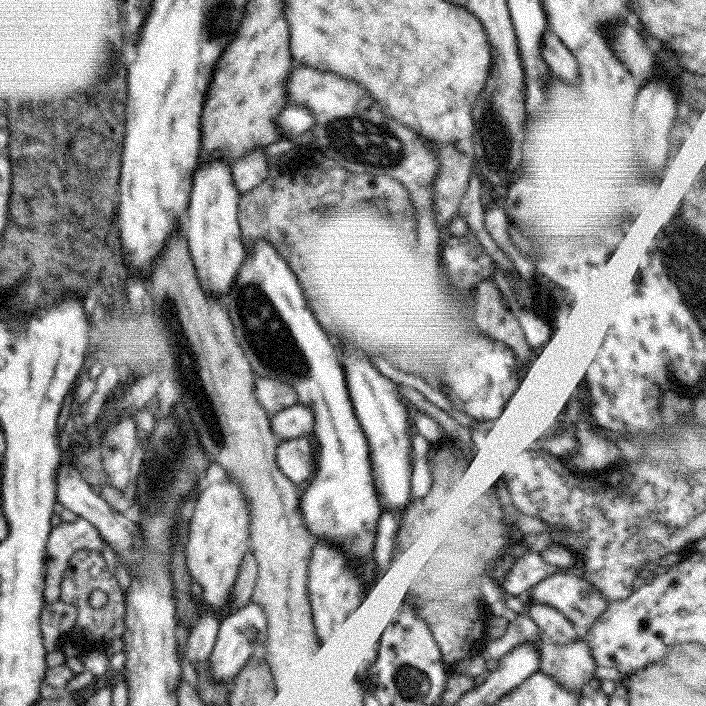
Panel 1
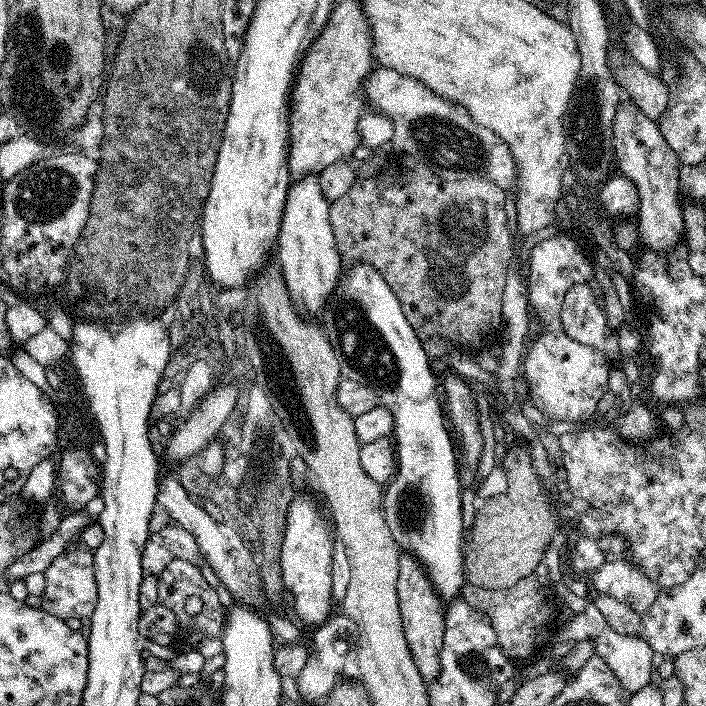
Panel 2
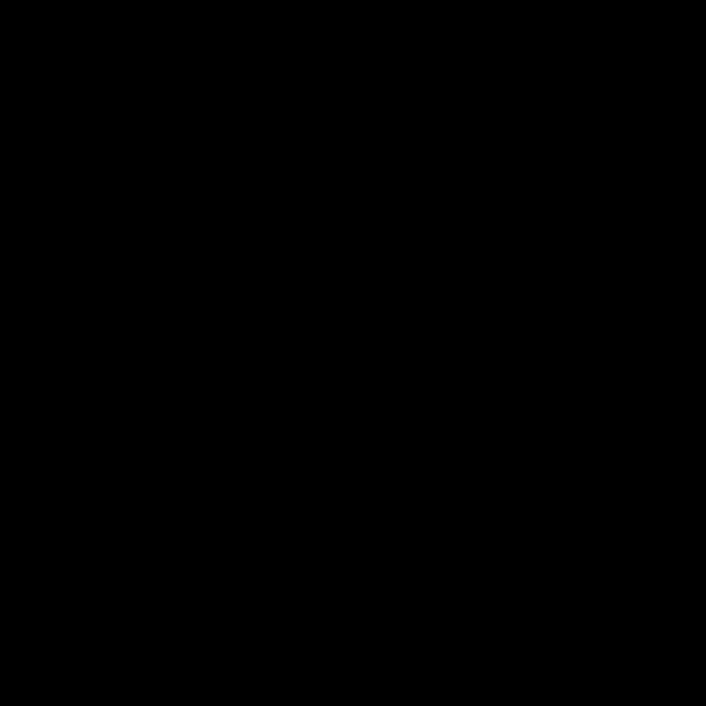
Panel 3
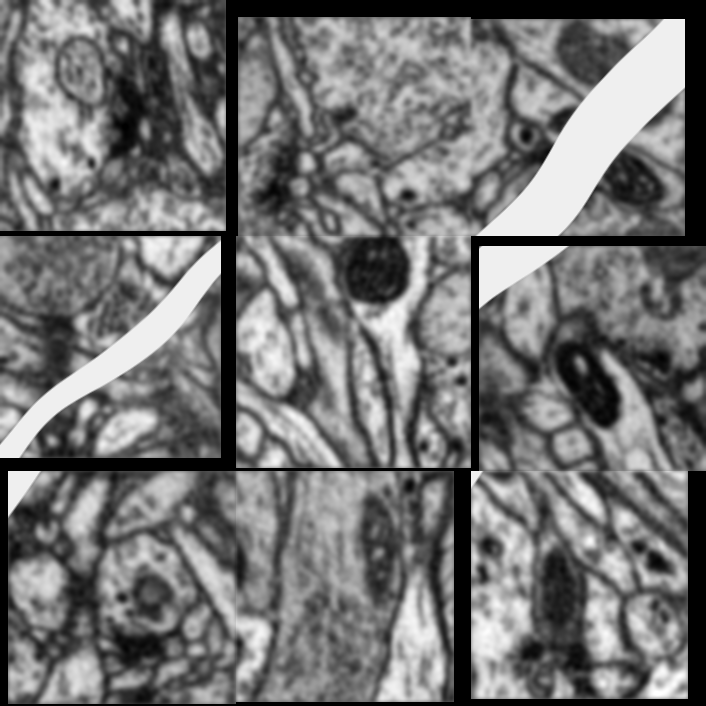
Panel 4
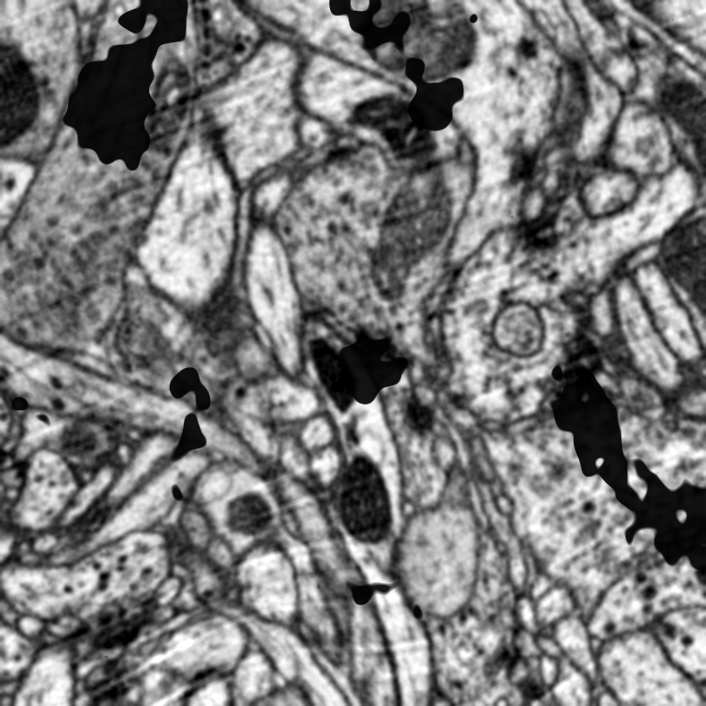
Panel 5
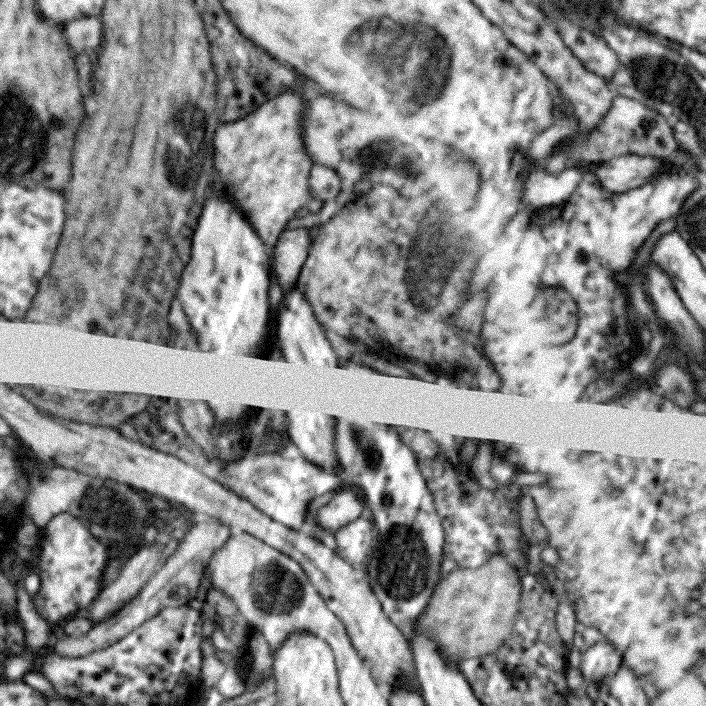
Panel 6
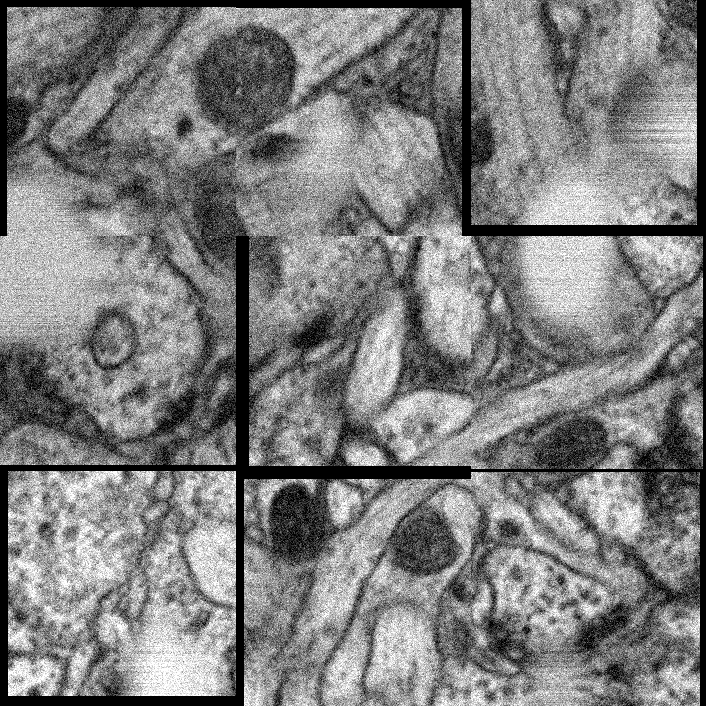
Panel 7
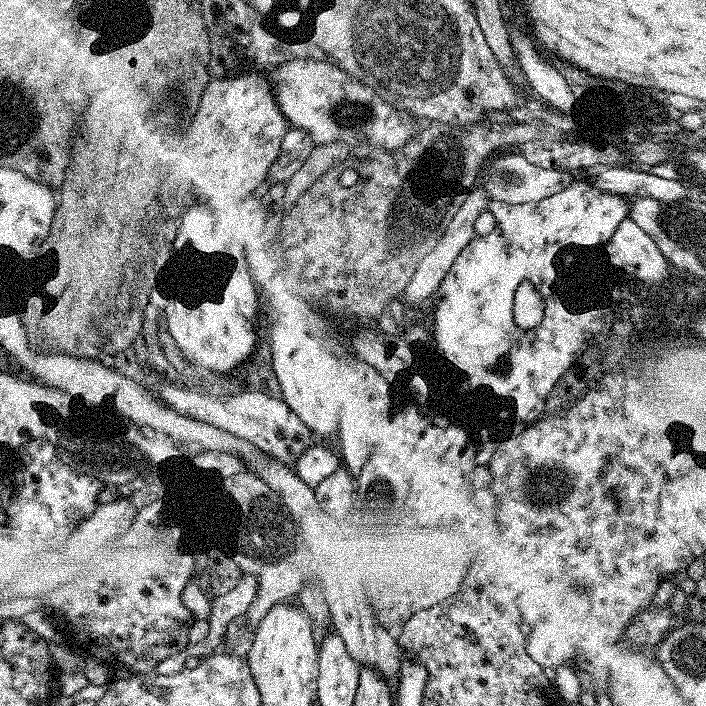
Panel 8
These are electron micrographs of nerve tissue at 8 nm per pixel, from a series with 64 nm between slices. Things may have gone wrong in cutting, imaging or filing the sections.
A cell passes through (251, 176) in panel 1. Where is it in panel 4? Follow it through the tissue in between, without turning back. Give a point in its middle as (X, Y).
(489, 187)

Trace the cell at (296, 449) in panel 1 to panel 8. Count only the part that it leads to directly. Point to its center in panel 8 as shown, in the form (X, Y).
(335, 496)

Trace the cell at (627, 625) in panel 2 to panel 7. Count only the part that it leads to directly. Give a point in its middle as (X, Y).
(84, 654)

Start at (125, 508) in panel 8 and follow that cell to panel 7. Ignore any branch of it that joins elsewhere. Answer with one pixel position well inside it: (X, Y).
(567, 526)

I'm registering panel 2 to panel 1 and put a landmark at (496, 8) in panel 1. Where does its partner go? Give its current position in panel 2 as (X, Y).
(588, 11)

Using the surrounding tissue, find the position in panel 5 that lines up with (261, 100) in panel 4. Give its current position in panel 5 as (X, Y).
(469, 541)

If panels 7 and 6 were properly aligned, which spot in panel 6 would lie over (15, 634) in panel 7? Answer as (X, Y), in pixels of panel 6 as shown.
(680, 650)

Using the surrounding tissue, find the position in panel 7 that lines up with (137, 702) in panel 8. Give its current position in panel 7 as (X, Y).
(535, 703)

